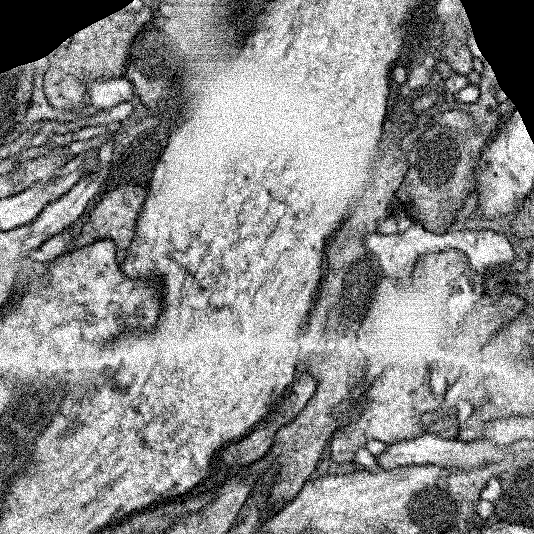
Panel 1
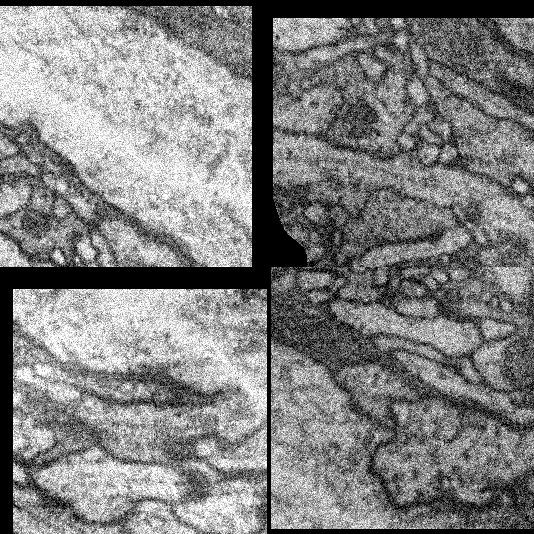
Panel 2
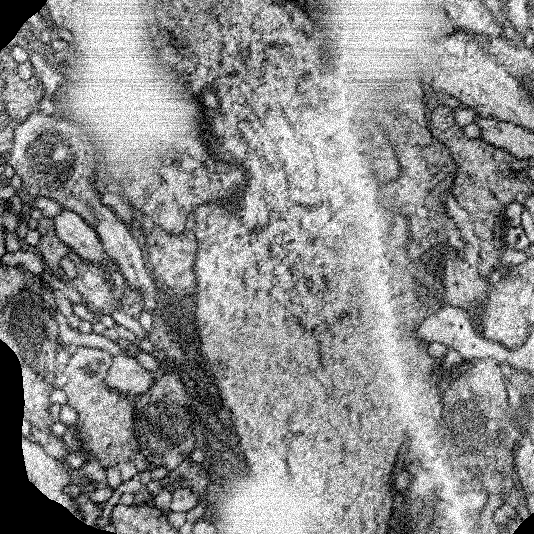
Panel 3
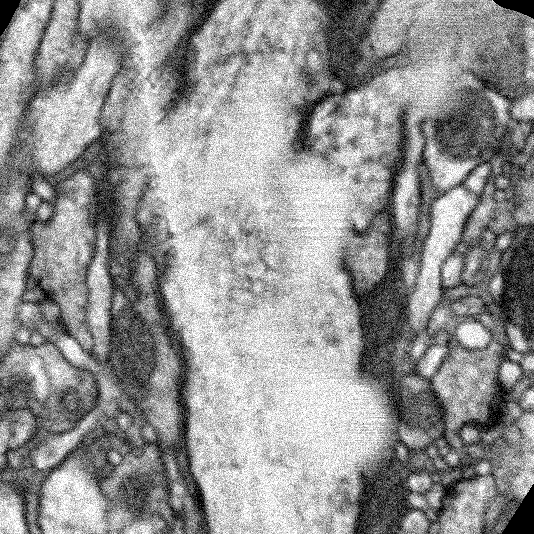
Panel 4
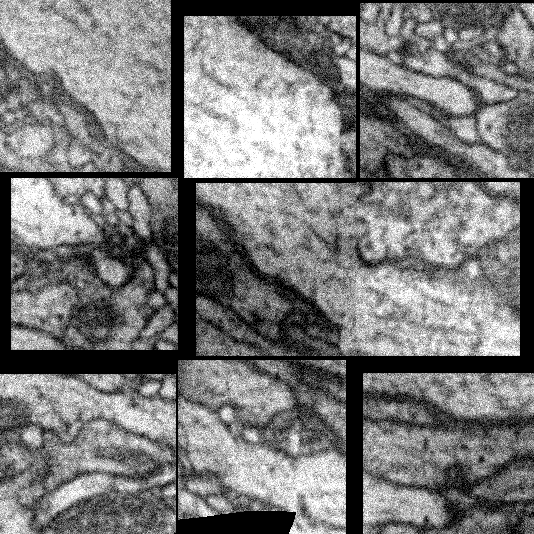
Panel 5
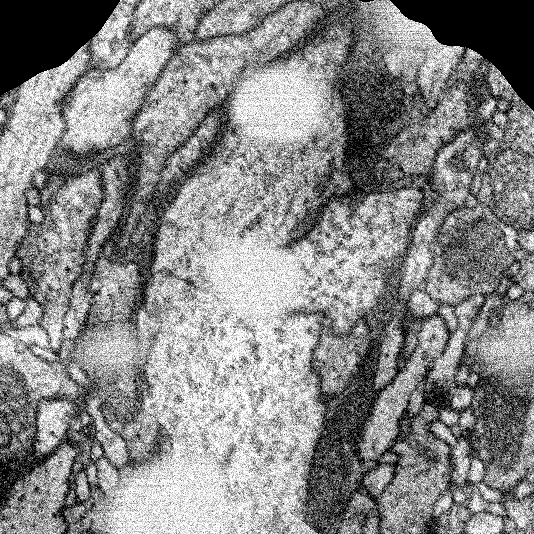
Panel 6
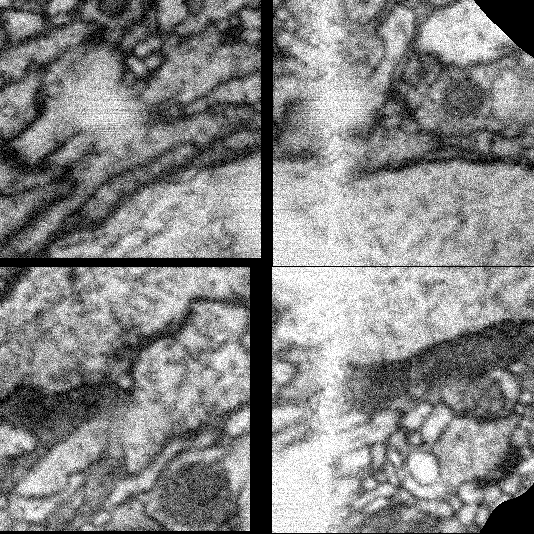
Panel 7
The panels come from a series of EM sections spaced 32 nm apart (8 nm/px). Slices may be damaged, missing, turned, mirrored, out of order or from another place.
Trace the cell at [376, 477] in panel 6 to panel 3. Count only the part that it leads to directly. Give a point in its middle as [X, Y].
[126, 373]

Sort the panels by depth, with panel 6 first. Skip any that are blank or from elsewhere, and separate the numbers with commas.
6, 5, 2, 4, 7, 1, 3

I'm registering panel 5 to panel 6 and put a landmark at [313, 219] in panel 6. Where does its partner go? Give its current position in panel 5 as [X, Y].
[422, 265]

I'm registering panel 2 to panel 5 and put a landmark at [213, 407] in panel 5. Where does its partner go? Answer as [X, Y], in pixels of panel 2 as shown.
[505, 183]

